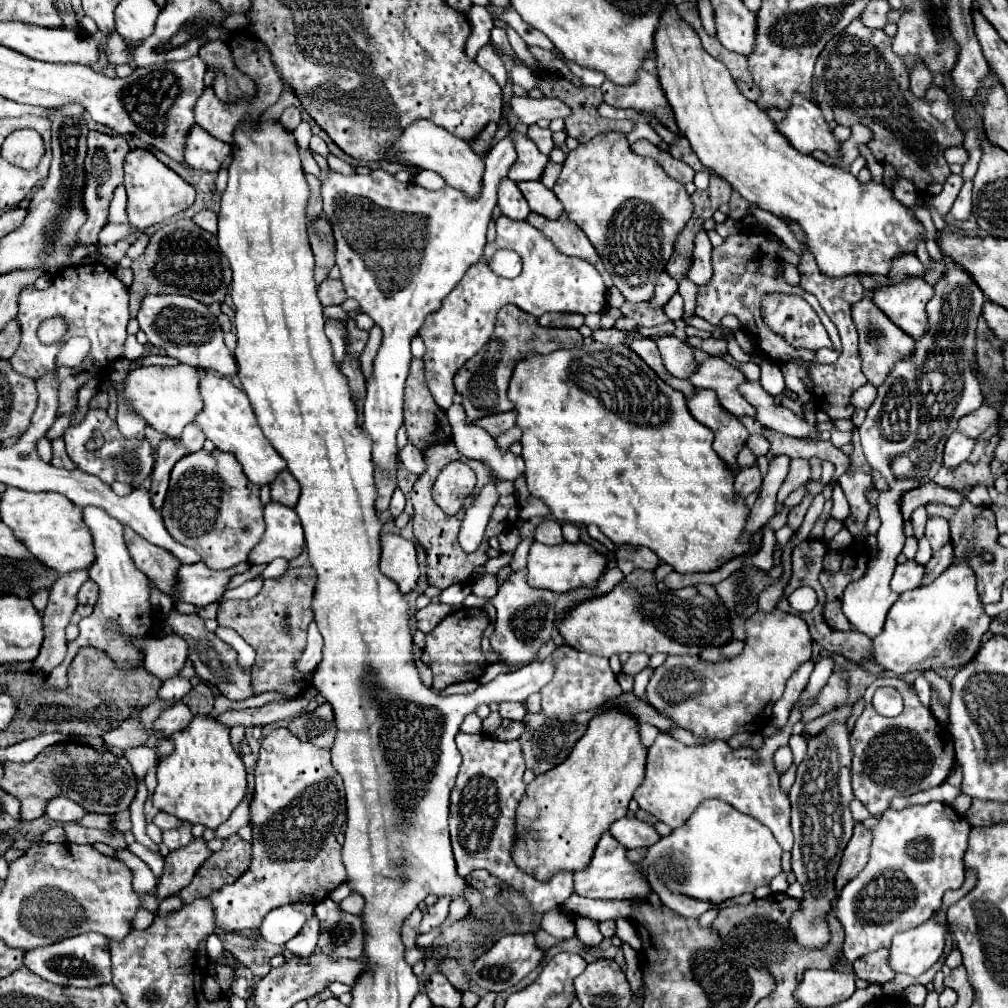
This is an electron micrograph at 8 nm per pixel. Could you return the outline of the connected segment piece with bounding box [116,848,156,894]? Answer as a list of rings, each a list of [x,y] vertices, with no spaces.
[[[118,848],[116,850],[116,856],[118,860],[122,860],[132,872],[134,872],[134,890],[140,892],[140,894],[146,894],[146,892],[154,892],[156,888],[156,880],[154,880],[154,874],[152,870],[148,868],[148,864],[144,864],[138,856],[134,856],[128,848]]]

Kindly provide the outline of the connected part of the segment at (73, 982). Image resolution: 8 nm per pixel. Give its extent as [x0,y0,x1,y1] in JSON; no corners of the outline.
[24,932,110,988]

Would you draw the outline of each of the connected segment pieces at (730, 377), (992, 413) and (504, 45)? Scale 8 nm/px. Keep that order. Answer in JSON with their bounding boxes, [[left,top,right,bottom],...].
[[688,356,754,416],[958,406,1000,438],[490,28,524,66]]

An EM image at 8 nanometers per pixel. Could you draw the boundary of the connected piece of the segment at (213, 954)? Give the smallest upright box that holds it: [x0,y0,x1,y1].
[208,934,224,960]

